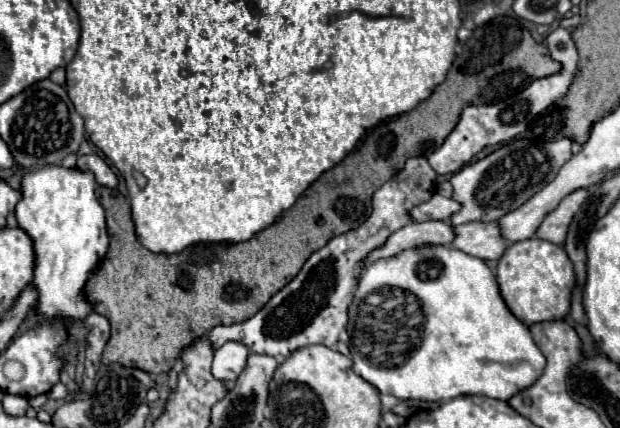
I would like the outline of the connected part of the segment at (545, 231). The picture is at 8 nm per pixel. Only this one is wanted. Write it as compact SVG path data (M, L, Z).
M575 190L573 194L563 198L561 204L551 214L547 214L547 218L543 220L543 224L537 230L537 236L541 240L553 242L553 244L563 244L571 220L587 196L589 196L587 190Z

